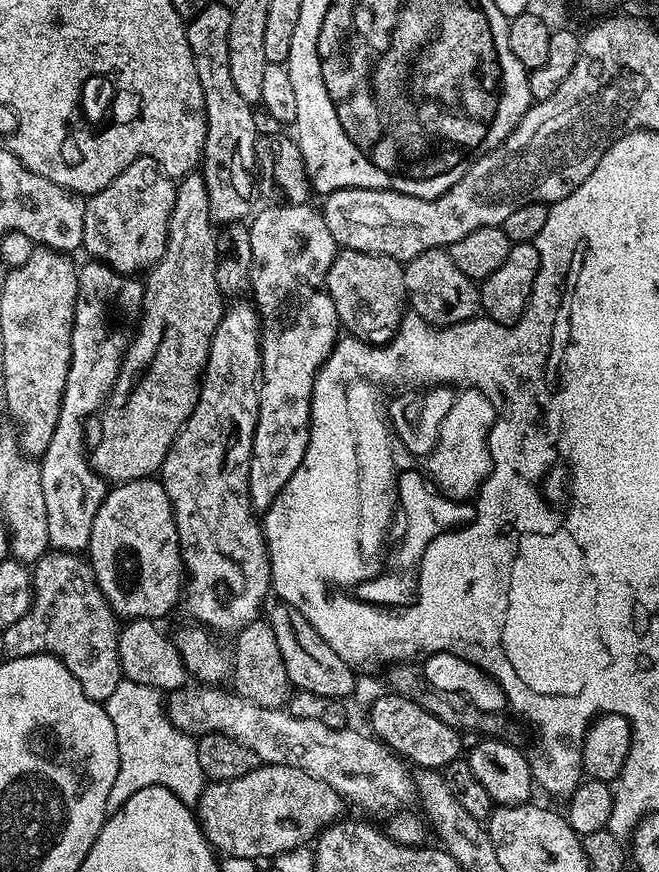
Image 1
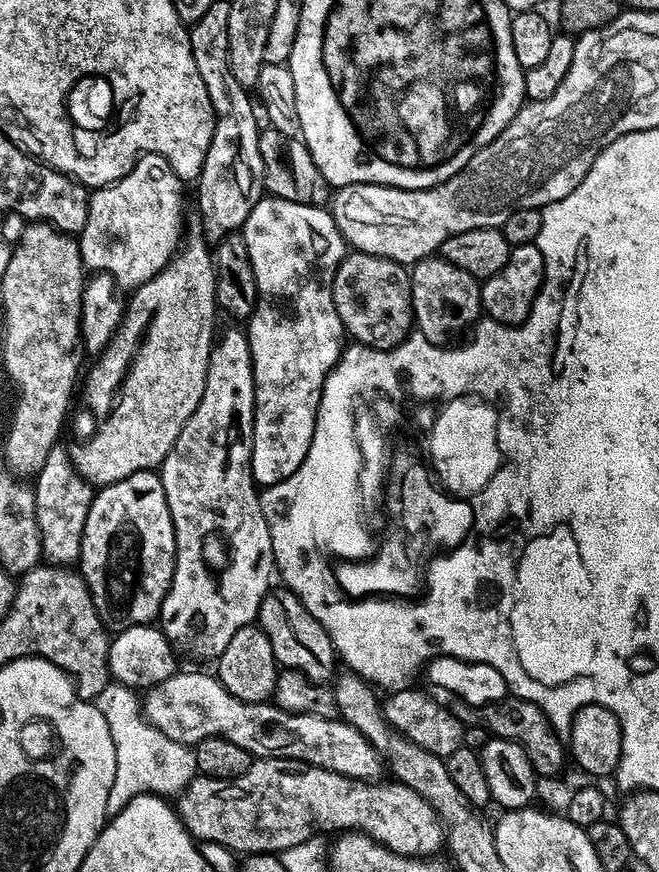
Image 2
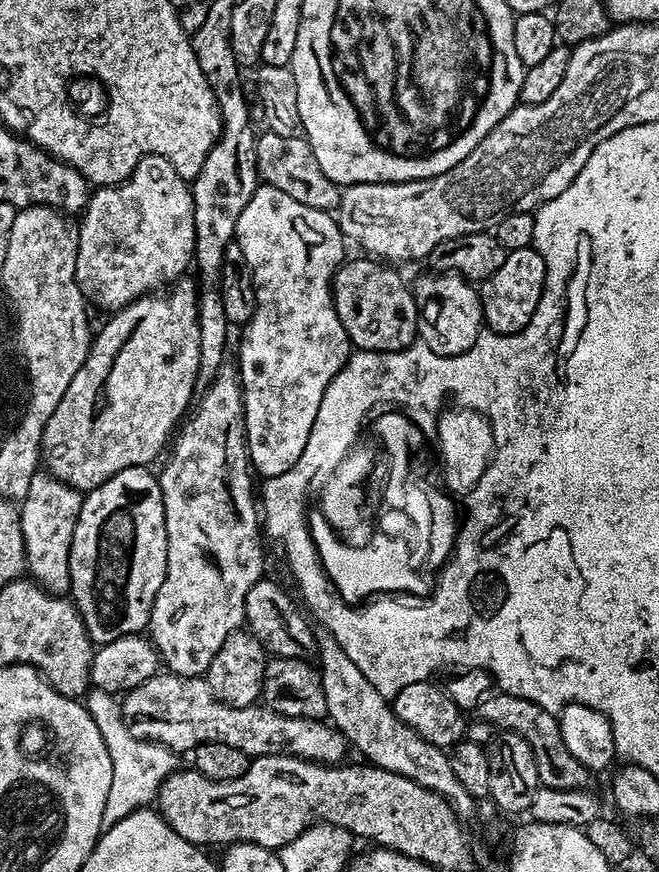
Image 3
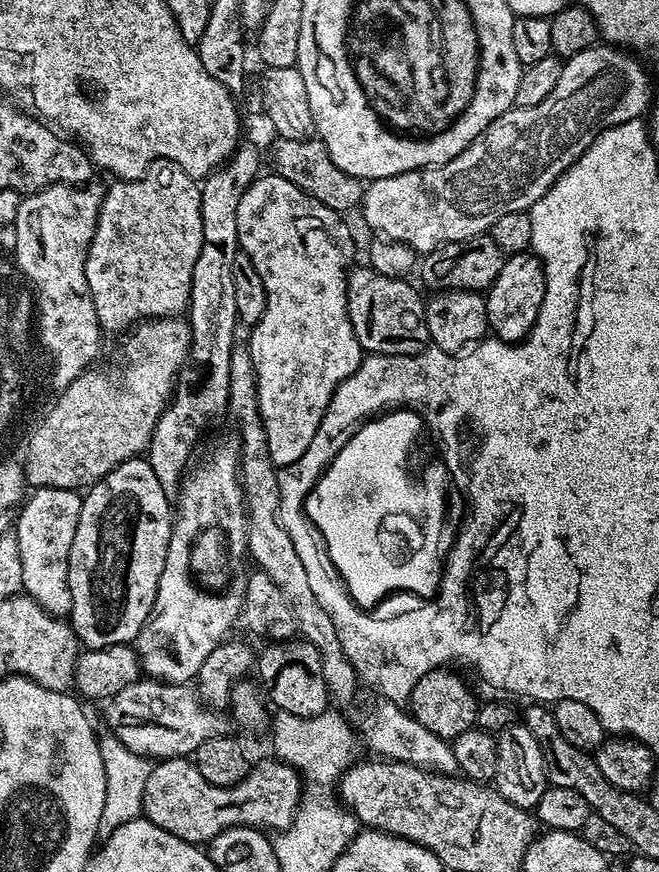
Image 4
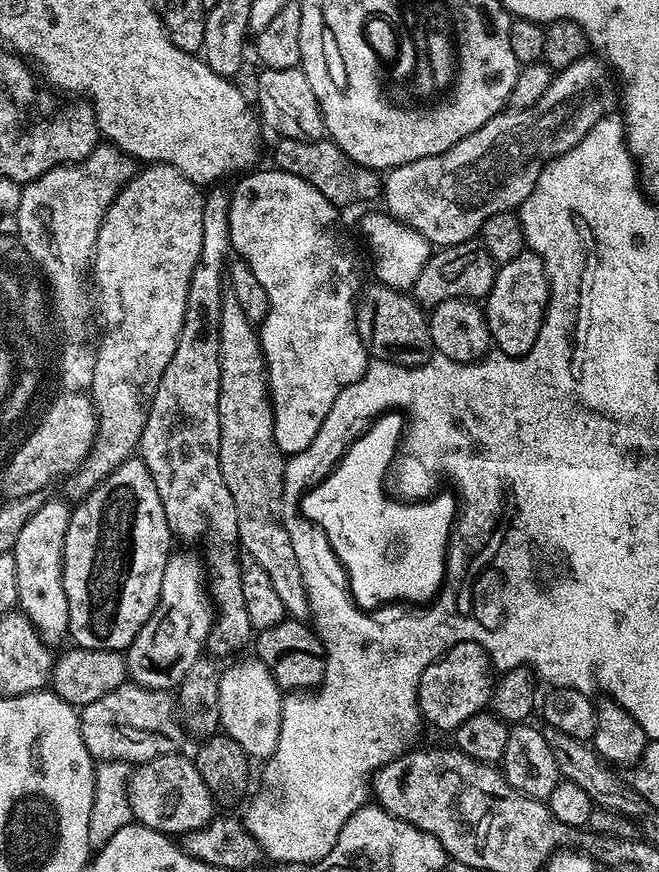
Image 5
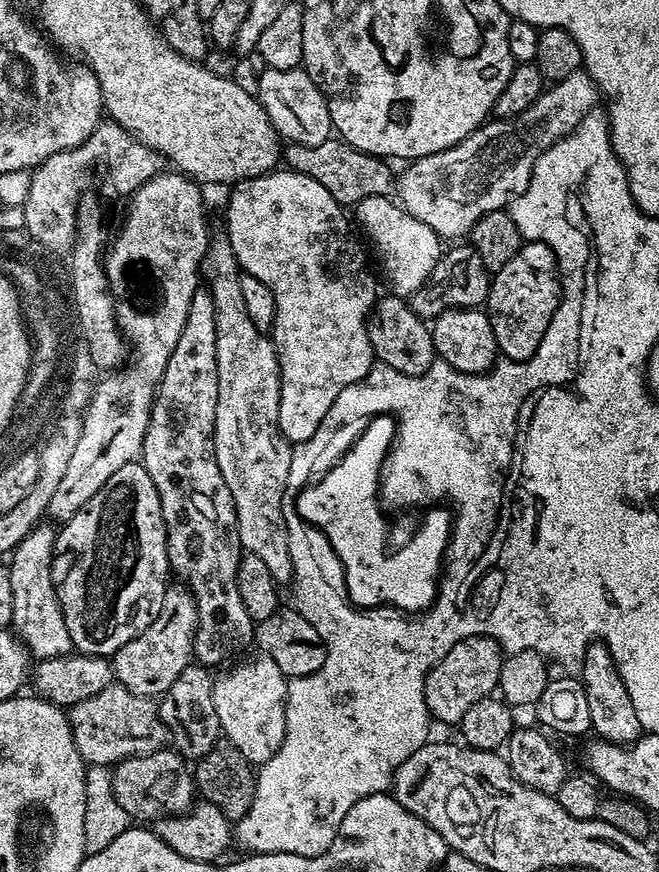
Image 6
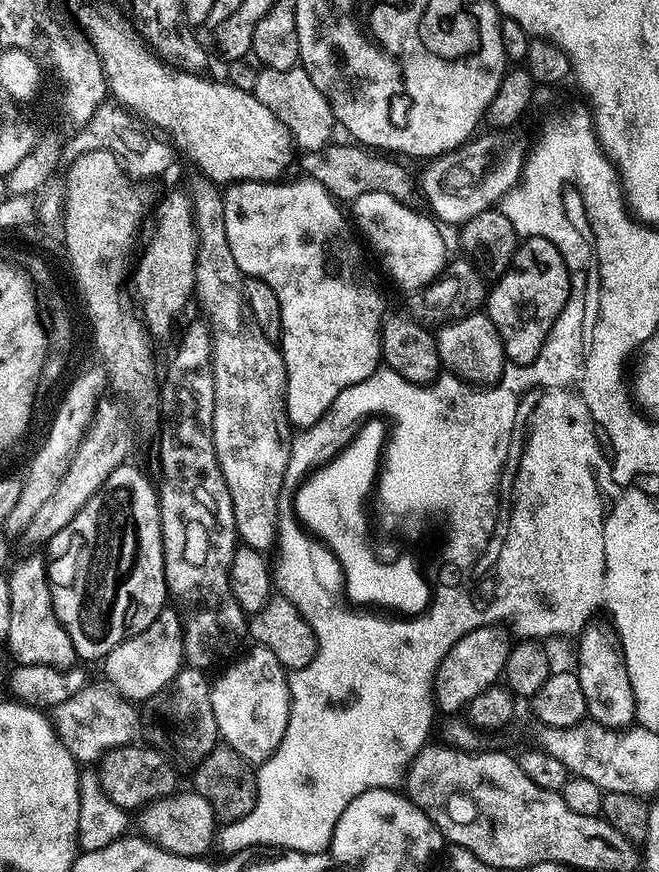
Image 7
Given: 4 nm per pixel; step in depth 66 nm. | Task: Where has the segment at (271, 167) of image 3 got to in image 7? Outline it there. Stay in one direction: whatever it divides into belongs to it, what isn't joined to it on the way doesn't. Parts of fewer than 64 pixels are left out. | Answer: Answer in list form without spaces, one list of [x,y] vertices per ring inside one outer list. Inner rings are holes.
[[[352,142],[336,143],[329,143],[327,148],[321,148],[318,152],[309,152],[303,158],[304,168],[308,171],[305,173],[311,179],[317,180],[337,201],[351,202],[367,192],[377,192],[390,194],[390,198],[409,206],[417,203],[415,201],[416,196],[418,200],[417,177],[415,180],[411,170],[399,164],[401,163],[399,159],[389,158],[384,154],[369,154],[363,147]]]

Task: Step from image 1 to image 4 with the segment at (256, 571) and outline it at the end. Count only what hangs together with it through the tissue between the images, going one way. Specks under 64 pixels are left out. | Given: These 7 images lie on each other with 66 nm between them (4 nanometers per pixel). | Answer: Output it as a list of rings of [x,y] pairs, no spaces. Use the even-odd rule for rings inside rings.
[[[235,443],[220,444],[200,465],[193,467],[181,480],[174,500],[175,519],[172,537],[166,550],[166,566],[162,566],[162,578],[158,578],[158,594],[152,607],[152,615],[137,634],[134,647],[145,677],[164,680],[168,684],[188,684],[195,681],[198,670],[210,650],[224,643],[232,623],[240,620],[240,607],[244,597],[245,577],[232,576],[232,560],[228,552],[245,547],[248,517],[244,511],[244,491],[240,488],[240,457]]]

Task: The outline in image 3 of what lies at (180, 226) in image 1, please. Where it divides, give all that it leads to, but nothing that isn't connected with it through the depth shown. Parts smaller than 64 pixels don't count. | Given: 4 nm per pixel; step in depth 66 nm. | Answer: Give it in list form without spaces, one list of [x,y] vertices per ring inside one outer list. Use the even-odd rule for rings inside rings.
[[[181,278],[159,294],[141,296],[132,304],[113,311],[109,315],[112,317],[98,328],[86,362],[78,366],[78,374],[70,378],[70,386],[66,386],[62,402],[58,402],[58,410],[50,416],[42,449],[47,467],[52,475],[80,489],[81,493],[87,494],[102,486],[102,482],[122,470],[151,465],[151,460],[164,447],[164,451],[169,447],[178,425],[185,419],[200,375],[198,284],[195,279],[188,279]]]

